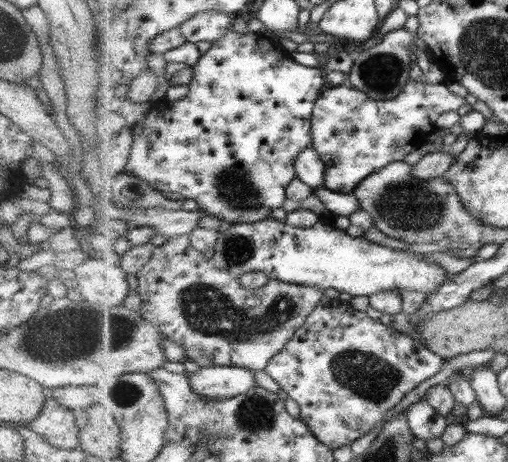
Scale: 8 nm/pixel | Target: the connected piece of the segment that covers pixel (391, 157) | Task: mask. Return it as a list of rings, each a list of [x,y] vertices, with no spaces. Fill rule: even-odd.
[[[411,80],[397,98],[379,101],[353,85],[343,84],[322,93],[314,111],[314,147],[327,164],[325,187],[337,193],[354,193],[362,181],[389,164],[405,161],[417,147],[438,131],[439,118],[472,102],[449,89],[449,82],[431,84]]]

